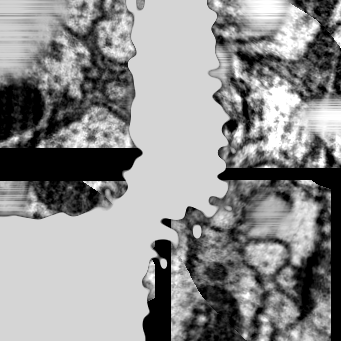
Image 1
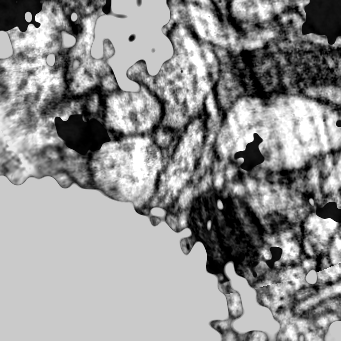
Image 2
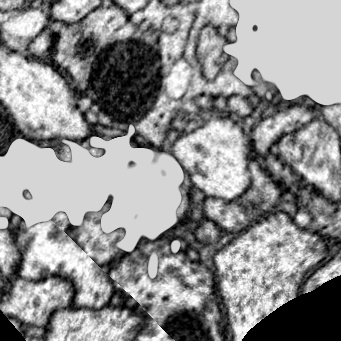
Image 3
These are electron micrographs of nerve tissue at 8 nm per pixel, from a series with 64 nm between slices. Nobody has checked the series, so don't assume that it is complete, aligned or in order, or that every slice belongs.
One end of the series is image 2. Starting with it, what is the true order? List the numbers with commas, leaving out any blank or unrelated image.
2, 3, 1

